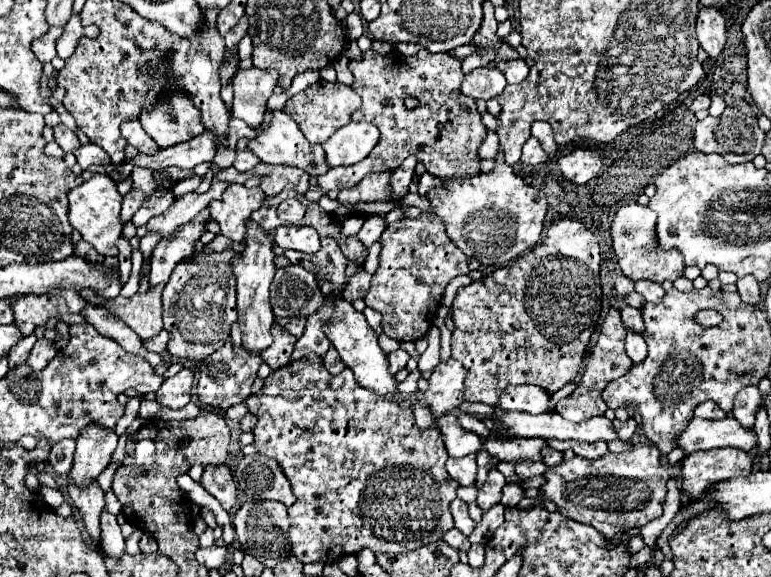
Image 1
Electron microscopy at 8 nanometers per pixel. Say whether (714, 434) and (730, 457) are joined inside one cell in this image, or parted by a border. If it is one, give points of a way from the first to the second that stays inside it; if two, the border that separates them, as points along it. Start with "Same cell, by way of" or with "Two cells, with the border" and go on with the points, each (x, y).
Two cells, with the border (686, 455), (692, 454), (693, 452), (698, 452), (699, 450), (712, 450), (722, 447), (735, 447), (749, 453)

